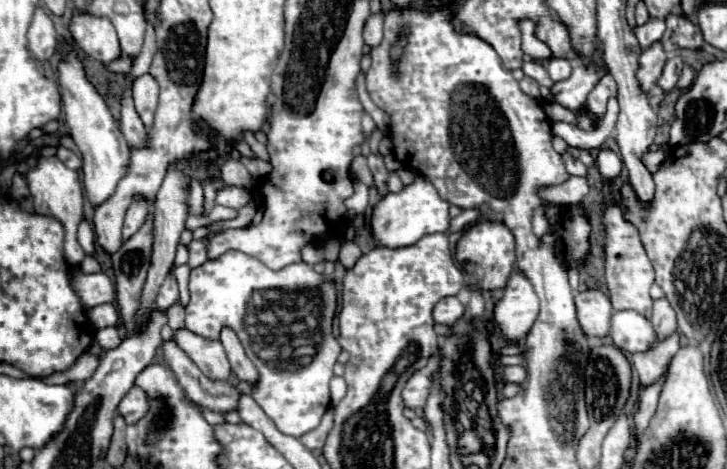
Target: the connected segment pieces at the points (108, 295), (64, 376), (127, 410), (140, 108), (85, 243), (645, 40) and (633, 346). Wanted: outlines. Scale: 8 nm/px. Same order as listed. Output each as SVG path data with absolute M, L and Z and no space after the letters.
M71 269L71 285L75 285L75 293L79 293L79 301L83 301L83 309L89 311L95 305L113 301L113 281L109 281L103 273L85 275L79 269Z
M83 353L75 365L71 365L67 371L63 373L53 373L49 377L41 377L43 383L49 383L49 385L63 385L63 383L69 383L69 381L75 381L75 383L83 383L87 381L93 371L97 369L99 365L99 359L95 355L89 355L89 353Z
M133 387L133 389L123 397L123 401L121 401L119 407L117 407L119 415L125 419L127 425L137 423L137 419L141 419L141 417L147 413L147 409L149 409L149 405L147 405L145 393L143 393L139 387Z
M143 75L143 77L137 77L133 81L133 103L135 103L135 109L137 109L141 121L147 129L147 135L149 135L151 125L153 125L157 95L159 95L159 85L151 75Z
M81 221L79 223L79 233L77 233L77 239L79 239L79 245L83 247L83 251L87 255L93 255L95 251L95 235L93 235L93 227L89 221Z
M649 19L645 25L637 25L633 31L639 39L639 45L643 49L647 49L649 45L653 45L655 41L661 39L661 35L665 31L665 21L663 19Z
M615 311L611 315L609 335L615 347L629 353L647 351L657 345L657 335L651 327L651 321L635 311Z

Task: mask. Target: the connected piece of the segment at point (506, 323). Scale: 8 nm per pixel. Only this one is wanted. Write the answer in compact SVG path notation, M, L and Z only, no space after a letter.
M513 269L505 293L495 305L495 321L499 323L501 333L511 341L523 339L535 323L537 313L539 299L533 285L523 277L523 273L519 273L519 269Z

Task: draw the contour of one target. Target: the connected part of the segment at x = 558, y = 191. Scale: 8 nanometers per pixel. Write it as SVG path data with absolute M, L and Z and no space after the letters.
M569 177L557 187L543 189L541 197L549 197L551 201L561 205L577 205L587 193L589 193L589 185L585 177Z

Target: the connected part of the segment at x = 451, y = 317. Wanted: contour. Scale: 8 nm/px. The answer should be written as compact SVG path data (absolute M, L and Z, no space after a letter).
M445 297L435 305L433 309L433 319L443 325L453 325L461 315L465 313L465 305L457 297Z

